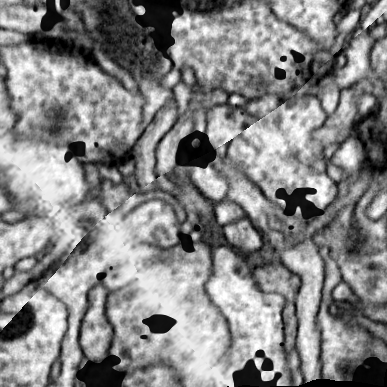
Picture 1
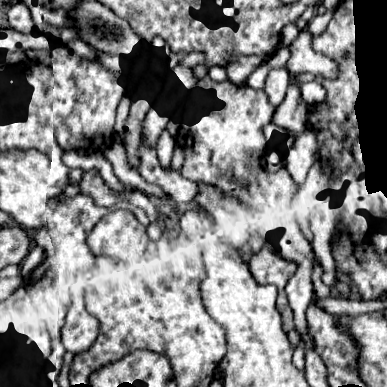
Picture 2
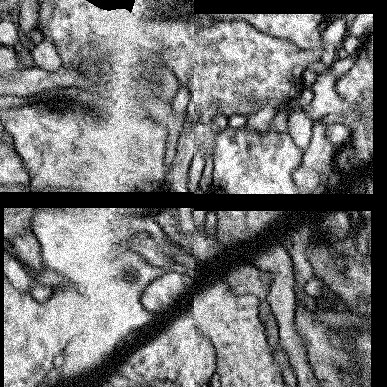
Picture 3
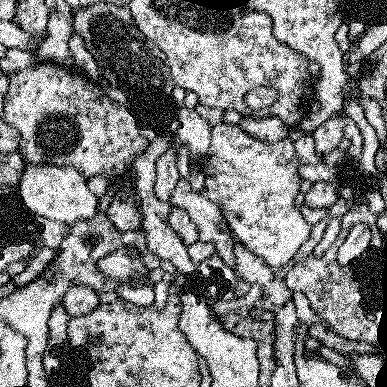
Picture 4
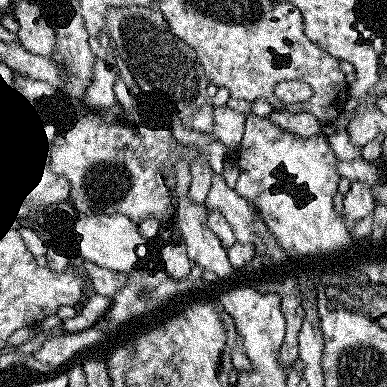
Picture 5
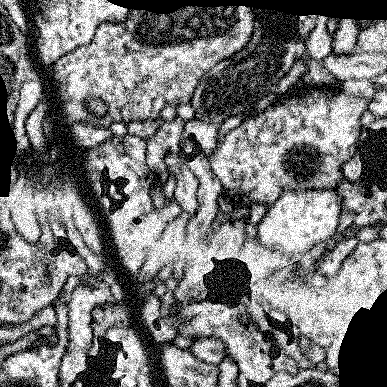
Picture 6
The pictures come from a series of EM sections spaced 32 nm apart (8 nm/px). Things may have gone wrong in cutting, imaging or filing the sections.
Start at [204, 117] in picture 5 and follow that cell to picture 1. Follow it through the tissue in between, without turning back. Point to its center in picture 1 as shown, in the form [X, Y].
[157, 96]

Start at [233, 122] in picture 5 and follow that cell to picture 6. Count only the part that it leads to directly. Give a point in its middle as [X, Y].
[166, 141]

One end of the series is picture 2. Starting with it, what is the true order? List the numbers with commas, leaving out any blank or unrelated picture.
2, 3, 1, 6, 4, 5

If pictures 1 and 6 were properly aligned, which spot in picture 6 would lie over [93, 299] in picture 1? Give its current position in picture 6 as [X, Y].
[231, 376]

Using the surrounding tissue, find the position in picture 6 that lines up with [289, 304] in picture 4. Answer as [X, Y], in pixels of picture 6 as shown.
[79, 292]

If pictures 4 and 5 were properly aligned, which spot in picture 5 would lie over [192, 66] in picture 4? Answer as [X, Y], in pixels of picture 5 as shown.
[222, 60]

